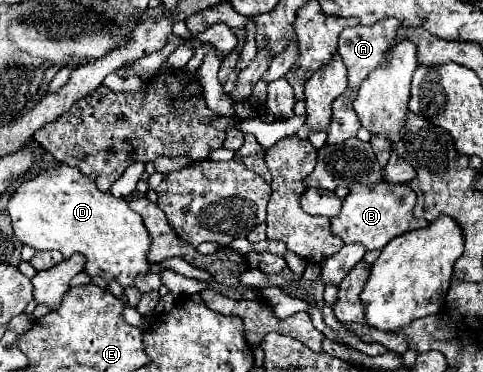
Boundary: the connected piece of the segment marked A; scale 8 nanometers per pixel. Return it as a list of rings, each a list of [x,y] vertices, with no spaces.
[[[385,18],[373,26],[355,26],[341,32],[337,54],[349,70],[349,88],[359,88],[371,70],[385,60],[385,52],[395,40],[397,28],[397,18]]]

